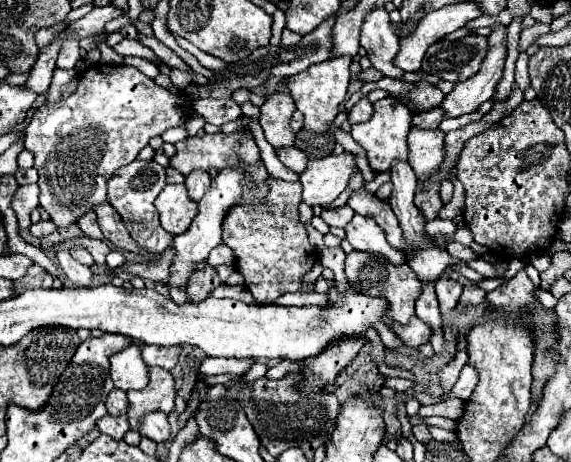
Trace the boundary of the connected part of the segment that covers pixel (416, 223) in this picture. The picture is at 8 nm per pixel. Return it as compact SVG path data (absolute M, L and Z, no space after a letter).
M394 161L394 169L390 169L390 175L392 175L390 181L392 181L394 189L392 189L390 197L388 197L388 203L390 203L392 211L396 213L396 217L398 217L398 221L400 221L400 227L402 227L402 231L404 231L404 237L406 237L406 241L408 241L408 245L410 245L410 249L408 249L408 255L410 255L408 265L414 269L414 273L418 275L418 279L420 279L422 283L436 281L436 279L440 277L440 273L444 273L444 269L446 269L450 263L454 263L454 259L452 259L446 251L434 247L430 235L428 235L426 229L424 229L424 227L426 227L426 221L424 221L422 213L418 211L418 207L414 205L414 195L416 195L416 185L418 185L418 183L416 183L416 175L414 175L412 167L410 167L408 163L404 163L404 161Z

